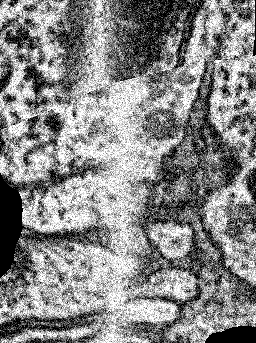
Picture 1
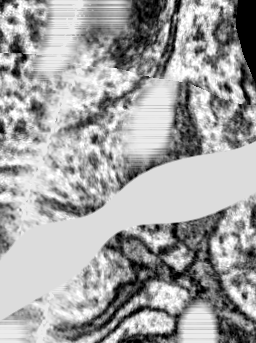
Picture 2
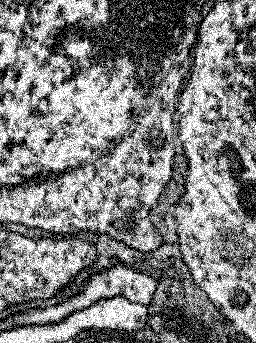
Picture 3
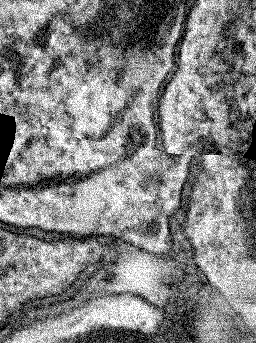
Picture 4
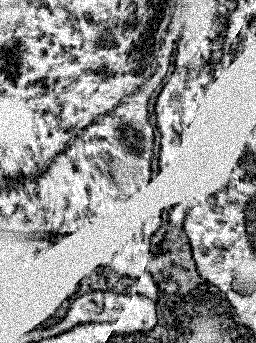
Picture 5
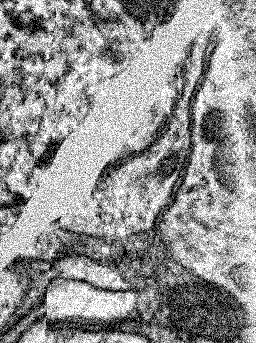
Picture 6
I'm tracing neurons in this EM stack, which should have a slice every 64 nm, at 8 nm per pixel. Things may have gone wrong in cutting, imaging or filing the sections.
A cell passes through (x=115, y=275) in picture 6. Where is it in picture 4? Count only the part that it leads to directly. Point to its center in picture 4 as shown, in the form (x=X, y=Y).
(x=107, y=279)

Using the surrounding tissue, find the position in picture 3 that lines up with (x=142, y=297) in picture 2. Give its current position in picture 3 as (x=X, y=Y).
(x=118, y=292)

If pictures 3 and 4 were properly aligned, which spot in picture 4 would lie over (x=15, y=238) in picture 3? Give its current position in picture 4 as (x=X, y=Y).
(x=31, y=243)

